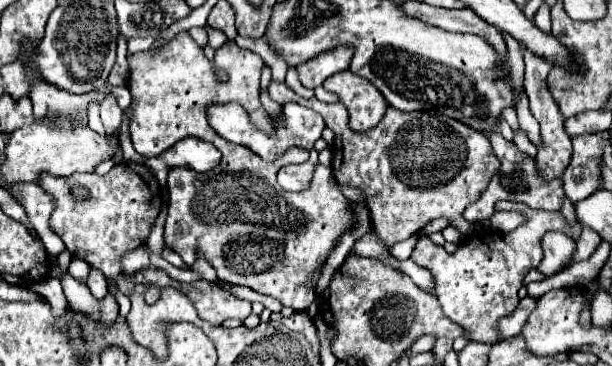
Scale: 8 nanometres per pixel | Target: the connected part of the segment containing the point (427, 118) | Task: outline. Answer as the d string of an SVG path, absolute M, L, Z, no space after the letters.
M271 83L269 95L279 105L293 101L317 111L325 119L325 125L335 133L333 177L343 187L363 189L373 233L387 249L415 235L429 221L439 217L449 219L462 235L470 233L473 225L465 221L463 211L479 199L493 173L499 169L499 161L485 133L445 115L431 111L405 113L391 105L377 127L353 131L347 119L349 113L345 113L339 103L329 105L319 99L303 99L285 83Z

